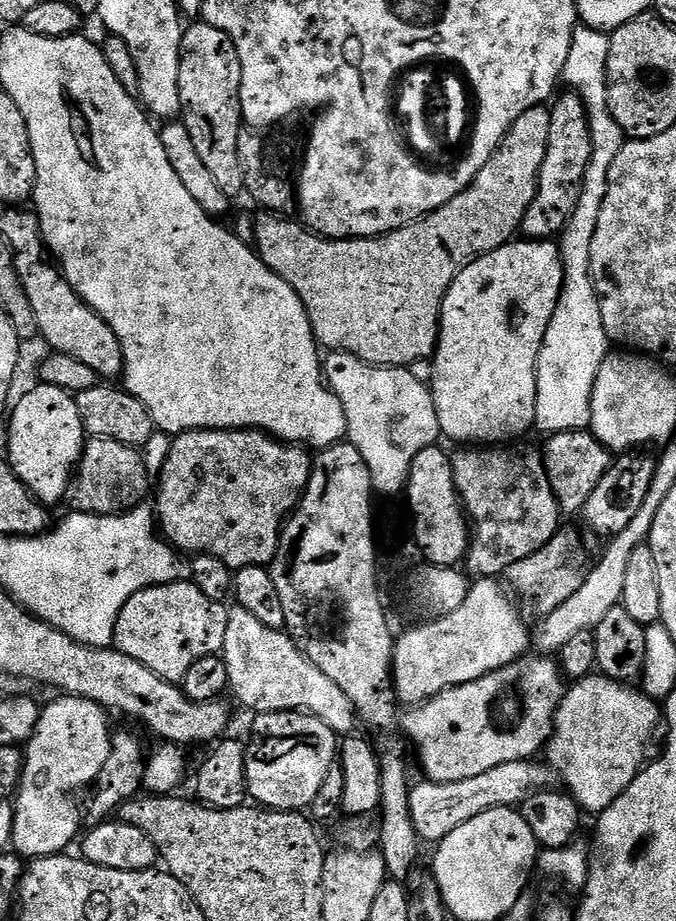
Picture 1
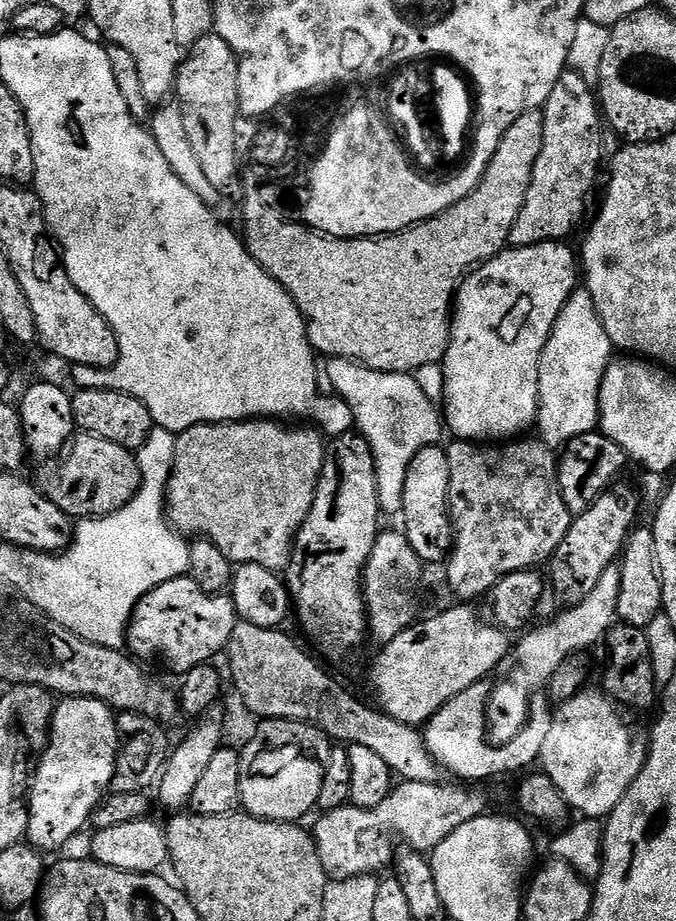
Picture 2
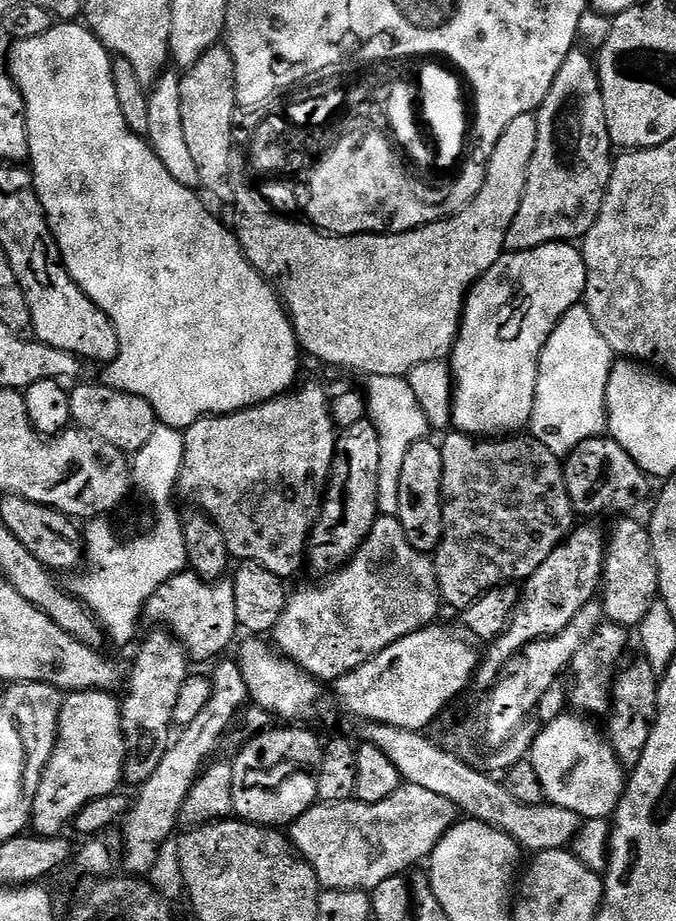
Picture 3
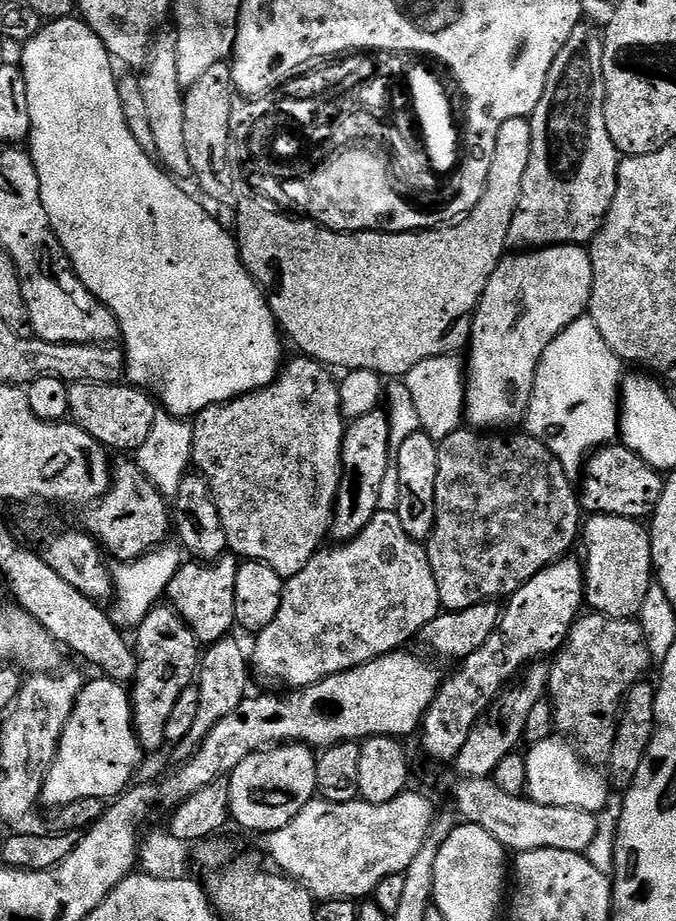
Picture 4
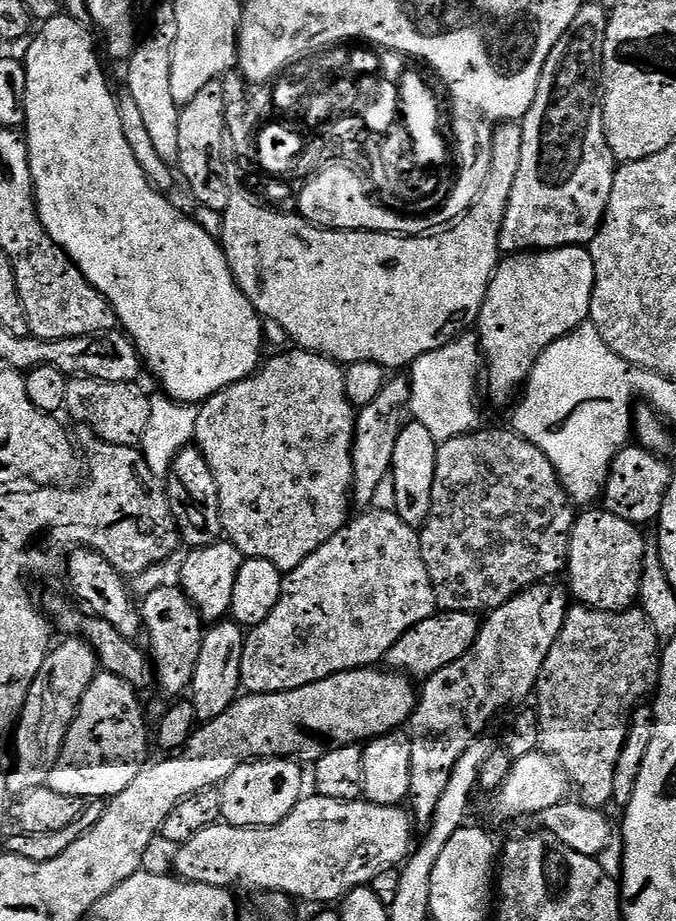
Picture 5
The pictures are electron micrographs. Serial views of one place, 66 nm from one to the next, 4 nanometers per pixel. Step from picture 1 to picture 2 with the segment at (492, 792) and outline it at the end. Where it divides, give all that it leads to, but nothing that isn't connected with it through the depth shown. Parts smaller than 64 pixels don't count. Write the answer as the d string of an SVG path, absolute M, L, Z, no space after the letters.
M406 780L393 787L382 806L349 806L321 815L321 820L314 827L314 835L325 872L332 878L380 874L387 864L389 867L393 863L398 847L396 836L404 839L401 841L410 842L417 852L428 854L446 838L450 838L458 826L466 826L466 822L485 815L487 808L484 807L488 800L482 793L475 792L472 786L452 784Z

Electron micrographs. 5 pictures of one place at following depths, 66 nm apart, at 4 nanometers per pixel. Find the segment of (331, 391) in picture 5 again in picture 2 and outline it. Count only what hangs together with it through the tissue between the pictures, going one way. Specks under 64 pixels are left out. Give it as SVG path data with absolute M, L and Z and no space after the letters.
M257 418L255 420L242 420L238 424L199 424L198 426L190 426L185 432L179 433L176 437L176 453L174 454L174 466L172 473L168 479L168 489L164 491L164 507L168 517L168 523L176 529L177 532L188 538L203 538L214 542L214 546L218 546L218 550L222 550L222 554L226 554L226 558L230 558L230 562L234 566L242 564L257 564L258 566L266 566L277 574L283 573L287 569L289 562L292 560L292 550L296 543L296 535L300 533L301 528L309 523L310 517L313 515L316 506L316 494L320 490L320 478L324 475L324 461L326 459L326 440L323 435L315 427L312 426L296 426L300 428L287 428L287 423L277 422L272 418Z

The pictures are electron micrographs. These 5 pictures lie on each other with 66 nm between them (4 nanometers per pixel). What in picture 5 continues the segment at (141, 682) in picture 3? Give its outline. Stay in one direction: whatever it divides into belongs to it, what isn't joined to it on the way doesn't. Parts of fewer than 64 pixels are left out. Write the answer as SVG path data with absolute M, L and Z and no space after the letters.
M165 586L143 597L139 605L140 616L144 619L143 635L148 636L147 651L154 669L154 684L161 688L168 698L187 693L192 687L194 666L198 666L198 654L202 654L202 642L206 631L200 611L193 606L190 597L179 586Z

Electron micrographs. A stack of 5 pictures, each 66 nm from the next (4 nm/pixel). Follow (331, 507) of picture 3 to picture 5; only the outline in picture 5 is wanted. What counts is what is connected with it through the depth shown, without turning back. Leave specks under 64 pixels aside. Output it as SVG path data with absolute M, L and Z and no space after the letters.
M396 374L385 379L381 392L369 405L361 407L356 414L356 429L352 439L352 490L350 500L353 505L371 505L374 490L392 471L394 442L403 430L410 409L408 403L412 397L412 382L407 375Z

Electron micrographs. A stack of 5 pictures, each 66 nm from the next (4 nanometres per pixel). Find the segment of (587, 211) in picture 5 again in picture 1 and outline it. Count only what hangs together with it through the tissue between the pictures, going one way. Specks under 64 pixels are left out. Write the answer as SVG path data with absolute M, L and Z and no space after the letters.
M568 90L565 93L565 96L557 95L551 105L550 142L546 162L542 162L540 186L530 210L526 210L524 221L520 223L520 232L529 240L552 240L564 231L564 224L578 206L580 191L586 178L586 168L590 166L592 139L588 111L582 98L575 92Z

